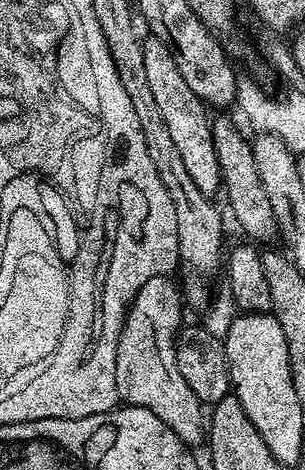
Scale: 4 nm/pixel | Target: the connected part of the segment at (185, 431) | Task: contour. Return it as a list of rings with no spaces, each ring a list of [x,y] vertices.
[[[171,279],[150,282],[150,286],[146,286],[136,300],[136,305],[131,310],[131,319],[128,320],[122,334],[116,359],[116,377],[121,397],[127,403],[137,404],[158,414],[158,418],[162,418],[162,422],[166,422],[166,426],[170,426],[170,430],[174,430],[174,434],[178,434],[178,438],[182,438],[182,442],[189,450],[200,454],[203,453],[204,447],[209,447],[212,444],[216,409],[201,398],[198,390],[194,390],[194,386],[190,386],[190,380],[186,378],[182,370],[179,342],[185,330],[184,311],[180,305],[175,283]]]

